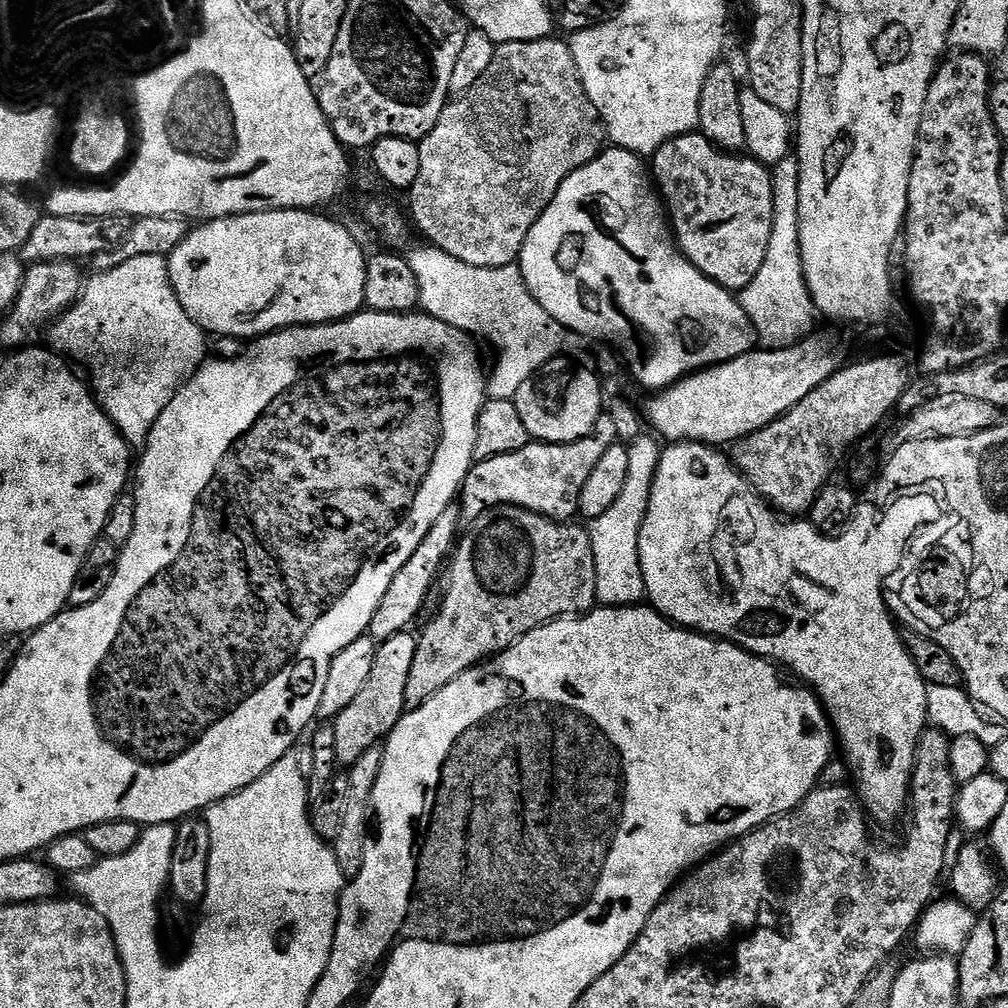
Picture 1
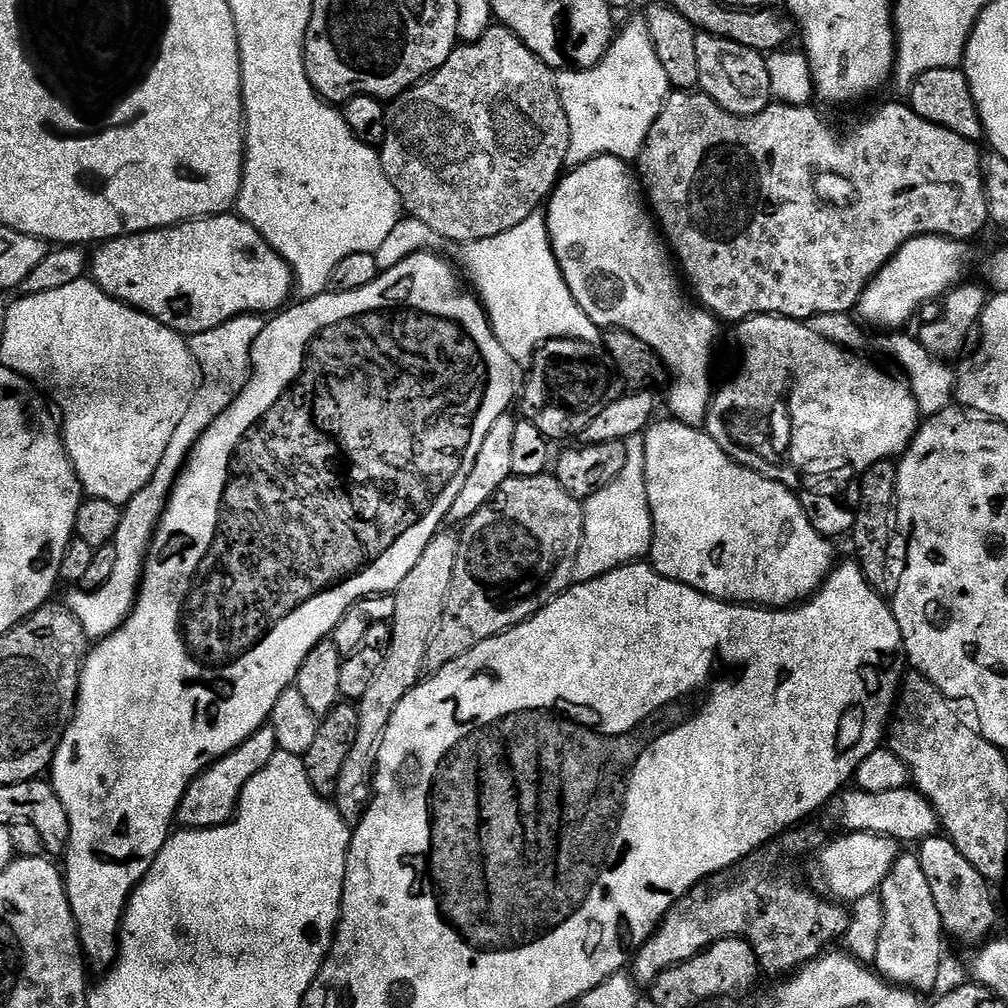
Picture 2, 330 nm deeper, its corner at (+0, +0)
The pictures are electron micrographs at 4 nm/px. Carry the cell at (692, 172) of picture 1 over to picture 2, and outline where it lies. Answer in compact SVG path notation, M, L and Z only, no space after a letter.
M676 90L665 100L662 110L660 111L660 117L656 119L654 126L650 126L650 134L646 134L646 142L642 146L640 159L638 161L638 179L642 185L642 191L647 203L650 205L650 211L661 233L666 237L666 243L673 257L678 261L679 271L682 273L687 287L694 293L695 299L699 301L703 307L707 308L713 316L724 322L727 322L727 320L743 322L754 316L785 316L791 320L807 321L822 314L838 314L839 312L851 313L853 309L859 305L862 294L866 290L868 283L871 282L872 277L878 274L878 270L882 270L882 266L886 266L886 262L890 262L890 258L894 258L894 254L898 254L898 250L907 240L912 240L915 236L946 236L950 240L968 242L971 236L976 236L984 227L989 227L988 195L984 189L984 161L982 159L982 152L979 152L976 148L979 147L977 147L973 141L954 134L954 130L946 130L942 126L934 126L934 122L926 122L926 118L914 114L914 110L907 103L884 104L881 108L874 109L865 120L860 120L857 124L850 125L844 133L840 133L835 132L835 130L824 121L823 114L816 109L816 106L799 108L798 106L773 102L769 104L766 110L762 110L753 116L735 116L726 110L722 110L722 106L718 106L709 96L704 95L704 93L699 90Z

